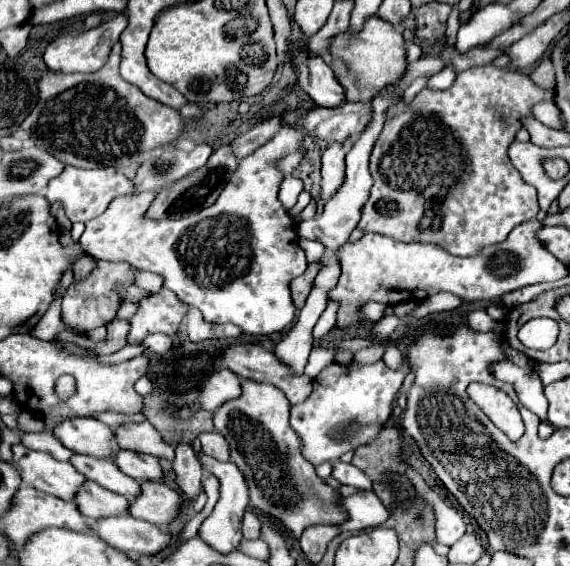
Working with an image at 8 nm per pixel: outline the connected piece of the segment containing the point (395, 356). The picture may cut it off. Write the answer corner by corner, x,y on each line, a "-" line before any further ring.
391,345
385,347
385,355
383,355
383,361
391,367
391,369
399,369
403,365
403,355
399,349
393,349

